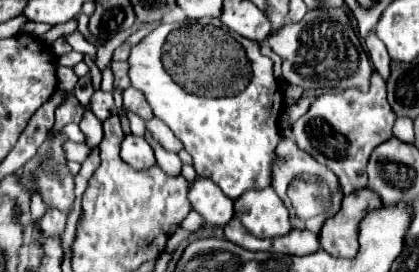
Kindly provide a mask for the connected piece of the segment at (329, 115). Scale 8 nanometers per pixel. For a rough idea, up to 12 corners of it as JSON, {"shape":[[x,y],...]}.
{"shape":[[385,82],[319,96],[293,140],[339,178],[367,186],[393,136]]}

